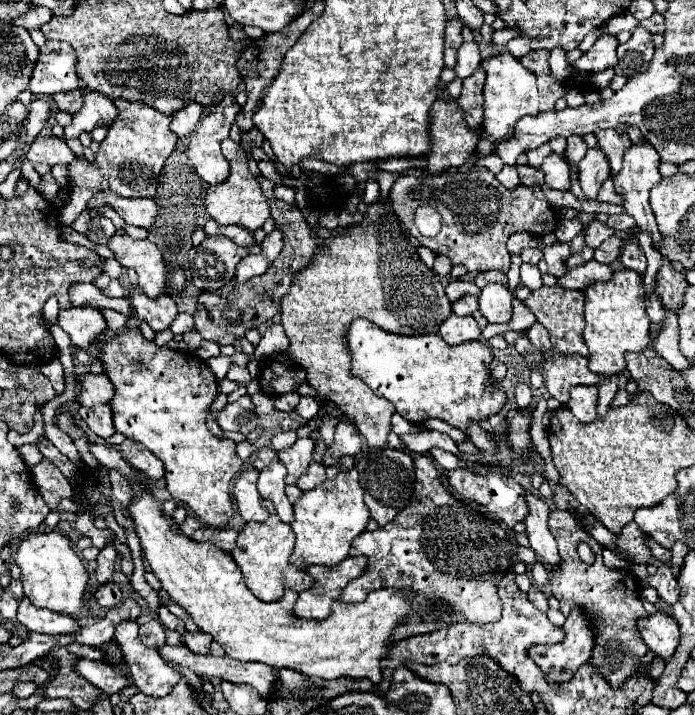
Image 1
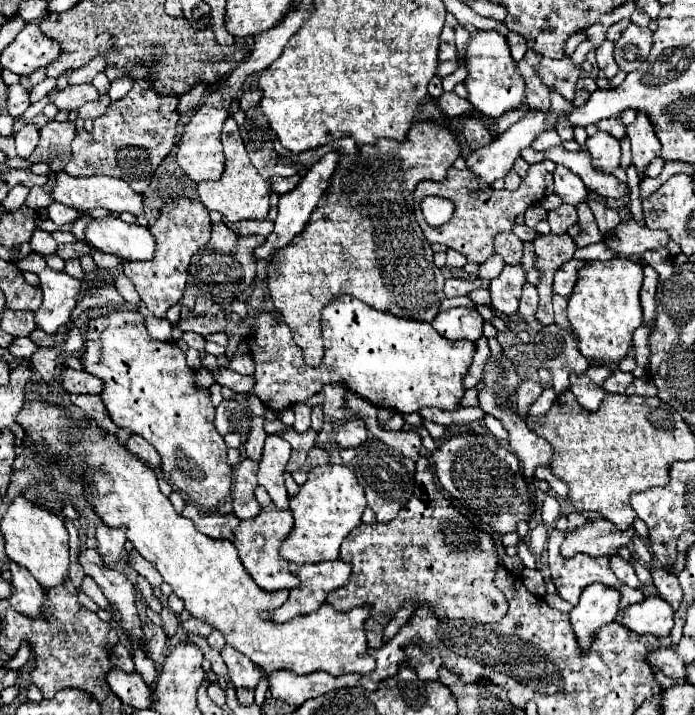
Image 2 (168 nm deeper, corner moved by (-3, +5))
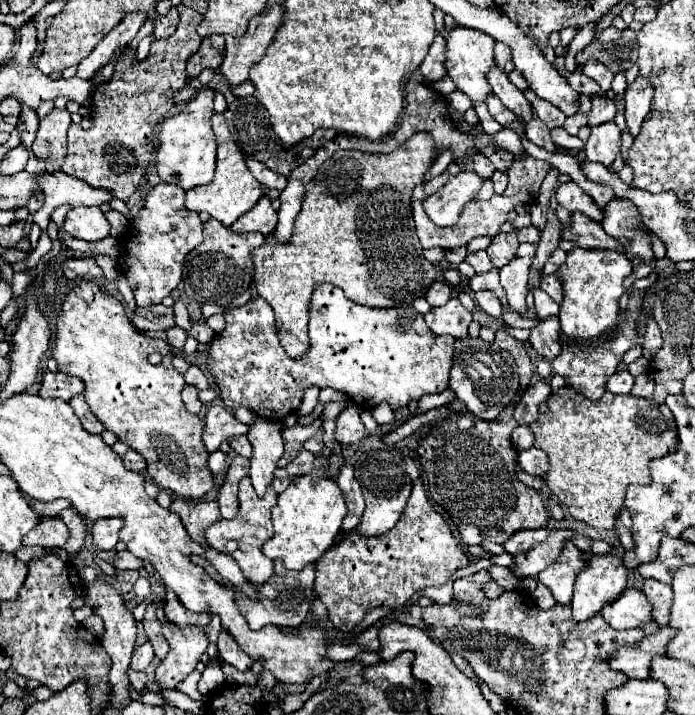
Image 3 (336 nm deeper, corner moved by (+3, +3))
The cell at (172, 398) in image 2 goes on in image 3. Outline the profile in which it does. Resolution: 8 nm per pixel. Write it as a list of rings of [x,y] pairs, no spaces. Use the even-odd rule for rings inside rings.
[[[82,280],[66,294],[62,302],[62,312],[58,314],[52,358],[56,360],[58,370],[62,374],[76,376],[84,382],[84,398],[92,414],[104,424],[106,430],[114,432],[120,442],[128,444],[132,450],[144,456],[146,470],[158,486],[186,500],[190,498],[198,500],[214,486],[212,474],[206,466],[208,452],[200,440],[200,432],[204,430],[204,420],[196,414],[190,414],[184,408],[184,402],[180,398],[180,392],[184,388],[184,376],[178,374],[172,366],[174,352],[162,338],[152,338],[138,332],[132,326],[122,302],[110,296],[100,284],[92,280]],[[154,352],[162,354],[162,364],[158,366],[148,362],[148,356]]]

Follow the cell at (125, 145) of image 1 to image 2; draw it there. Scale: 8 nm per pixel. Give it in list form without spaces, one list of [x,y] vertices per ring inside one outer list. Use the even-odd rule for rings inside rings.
[[[134,82],[132,90],[124,98],[112,102],[106,114],[94,120],[92,134],[82,132],[74,138],[72,160],[66,164],[64,172],[70,176],[104,174],[104,176],[124,178],[134,192],[144,194],[158,164],[170,154],[170,150],[176,144],[176,128],[180,118],[176,112],[178,98],[172,96],[172,104],[170,104],[170,100],[164,100],[162,96],[152,96],[150,92],[152,88],[148,82]],[[120,148],[138,148],[138,150],[126,150],[128,156],[126,158],[122,156],[120,160],[120,152],[122,152]]]

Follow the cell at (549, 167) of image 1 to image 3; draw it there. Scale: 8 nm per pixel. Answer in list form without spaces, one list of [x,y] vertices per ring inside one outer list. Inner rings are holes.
[[[574,182],[560,184],[556,190],[556,200],[570,212],[582,212],[586,216],[592,216],[592,220],[602,222],[604,220],[604,208],[600,208],[580,186]]]

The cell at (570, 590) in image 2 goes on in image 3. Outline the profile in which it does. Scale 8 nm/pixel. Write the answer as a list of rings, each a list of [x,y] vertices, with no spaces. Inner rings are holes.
[[[566,542],[558,560],[552,562],[546,570],[542,570],[538,574],[538,580],[552,592],[556,602],[570,604],[576,572],[580,572],[584,564],[586,560],[580,560],[580,550],[572,542]]]

